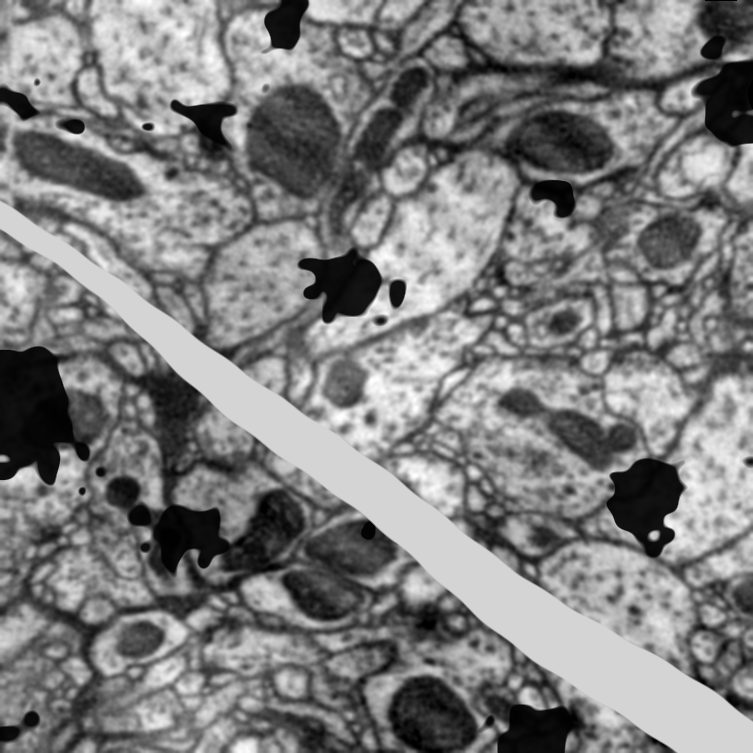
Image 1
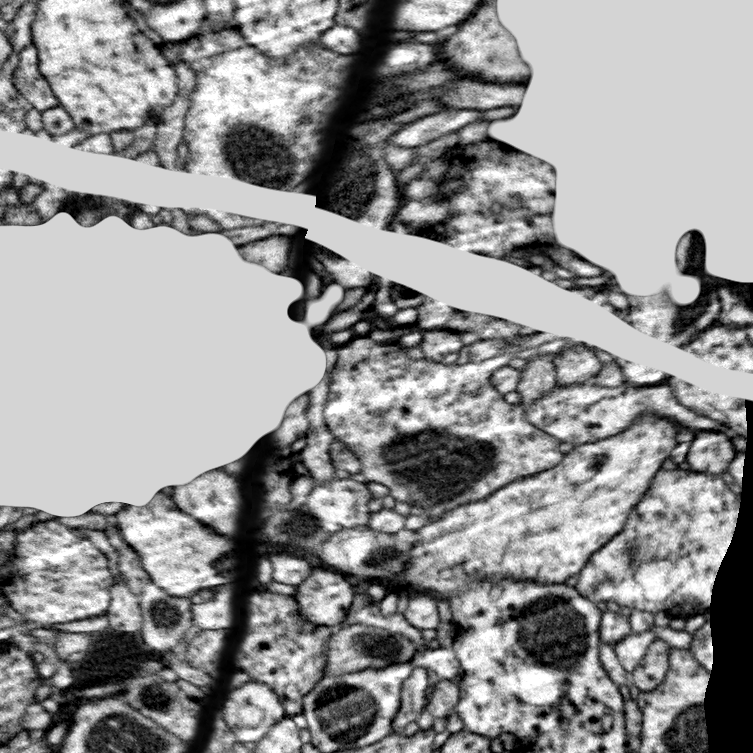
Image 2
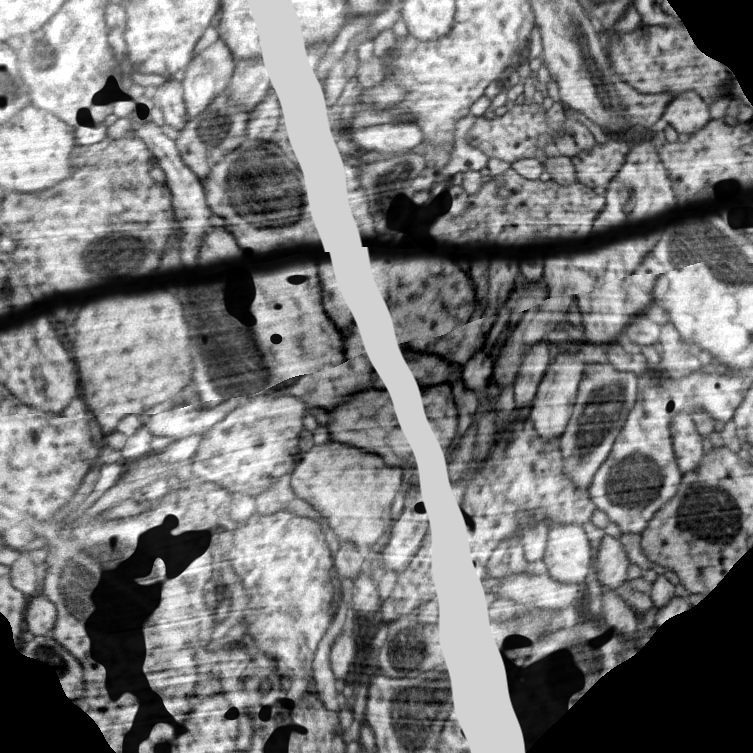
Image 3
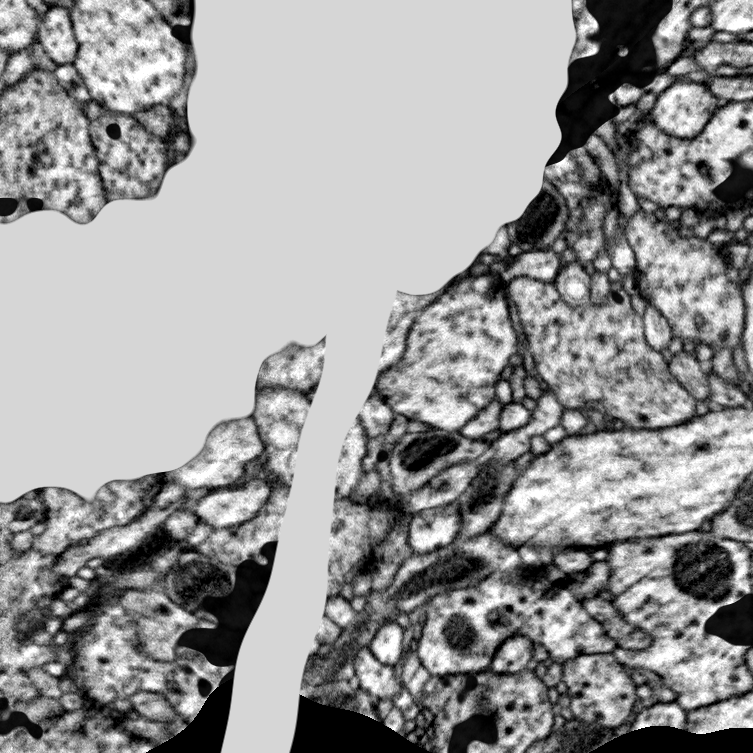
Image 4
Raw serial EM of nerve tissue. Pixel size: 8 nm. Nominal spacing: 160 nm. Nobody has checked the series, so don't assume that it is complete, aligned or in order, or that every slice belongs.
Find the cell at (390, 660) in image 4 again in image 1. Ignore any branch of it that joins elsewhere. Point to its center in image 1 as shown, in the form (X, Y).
(291, 684)

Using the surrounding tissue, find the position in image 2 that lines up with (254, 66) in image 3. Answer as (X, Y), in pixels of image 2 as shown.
(444, 89)

